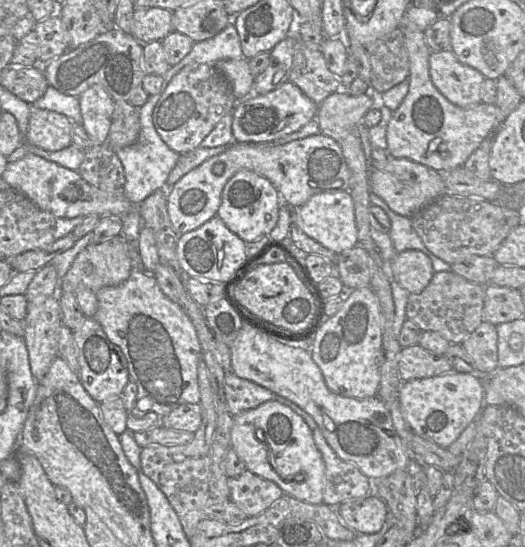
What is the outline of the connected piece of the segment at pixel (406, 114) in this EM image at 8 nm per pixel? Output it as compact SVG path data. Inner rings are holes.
M402 29L408 51L409 91L388 123L388 154L406 158L436 171L449 171L464 165L470 155L489 136L493 136L507 116L493 104L480 102L467 108L449 102L434 86L429 74L431 50L424 31Z

